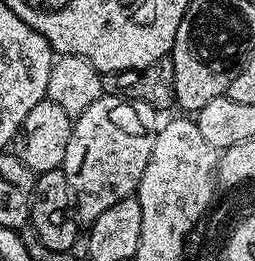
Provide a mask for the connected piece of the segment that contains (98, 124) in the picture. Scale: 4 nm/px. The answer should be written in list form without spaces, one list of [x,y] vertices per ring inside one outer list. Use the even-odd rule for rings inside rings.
[[[127,97],[98,98],[82,115],[75,118],[70,131],[70,143],[66,143],[66,159],[62,166],[68,186],[74,198],[74,213],[81,226],[87,227],[102,215],[102,211],[114,207],[122,199],[133,196],[140,185],[142,175],[146,171],[146,163],[150,163],[150,151],[154,147],[158,128],[157,110],[151,109],[141,101],[130,101]]]

